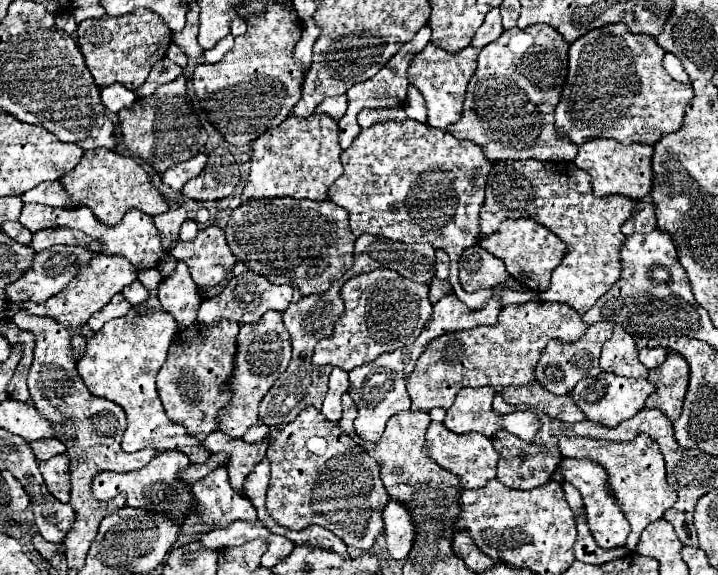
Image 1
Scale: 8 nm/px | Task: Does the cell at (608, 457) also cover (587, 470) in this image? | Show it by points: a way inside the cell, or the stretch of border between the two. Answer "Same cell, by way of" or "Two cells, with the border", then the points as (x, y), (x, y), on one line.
Two cells, with the border (563, 457), (592, 459), (605, 468), (609, 476), (609, 489), (617, 498), (625, 517), (627, 517), (627, 521), (630, 523), (630, 533), (626, 540)

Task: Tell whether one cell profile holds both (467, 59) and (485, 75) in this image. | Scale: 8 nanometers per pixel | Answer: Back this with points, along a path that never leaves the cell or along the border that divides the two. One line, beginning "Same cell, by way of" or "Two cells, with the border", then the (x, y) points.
Two cells, with the border (446, 130), (451, 123), (456, 123), (461, 118), (467, 85), (477, 70), (477, 57), (481, 49), (495, 41), (495, 39), (498, 39), (504, 30)

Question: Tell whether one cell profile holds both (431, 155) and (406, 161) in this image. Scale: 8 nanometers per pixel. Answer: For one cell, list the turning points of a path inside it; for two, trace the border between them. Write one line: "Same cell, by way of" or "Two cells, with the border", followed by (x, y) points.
Same cell, by way of (421, 161)

